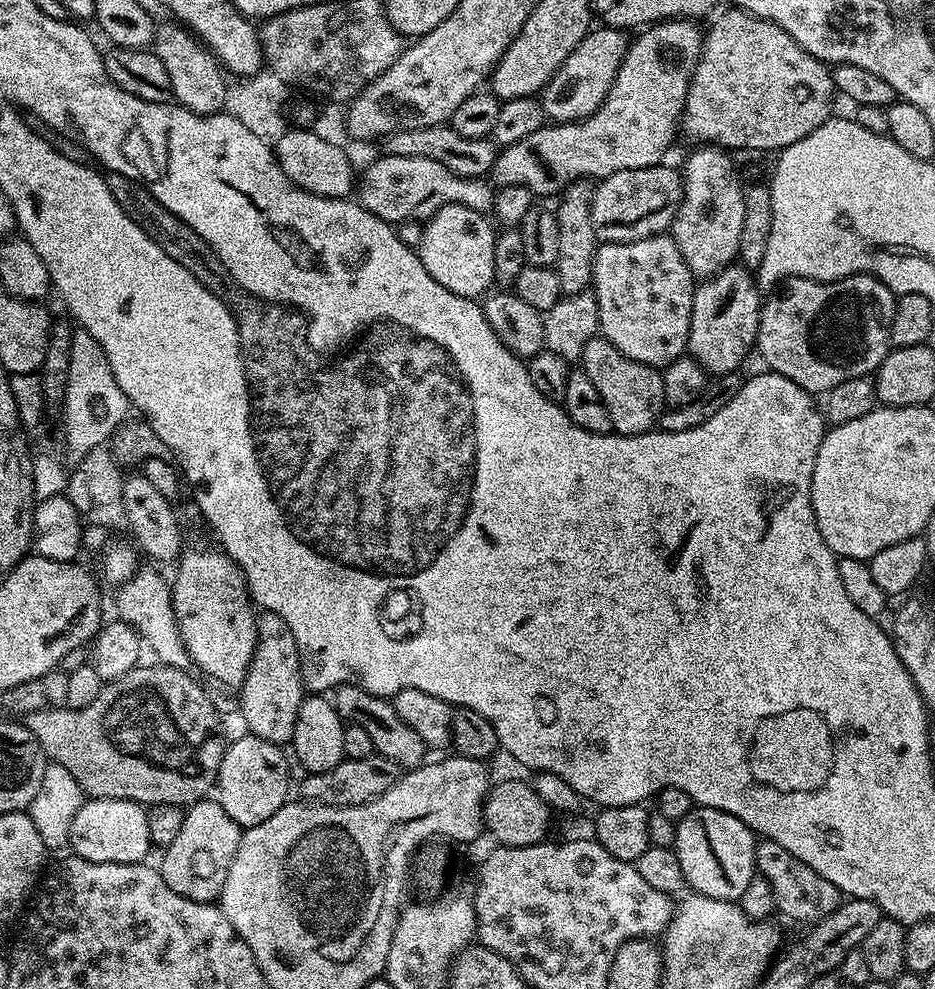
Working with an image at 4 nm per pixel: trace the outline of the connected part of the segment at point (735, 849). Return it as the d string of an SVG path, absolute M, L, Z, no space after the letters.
M693 807L686 818L682 818L676 826L676 843L674 850L678 854L678 863L682 865L684 883L697 896L718 898L719 900L739 901L742 890L750 886L750 878L758 875L756 870L756 846L758 840L751 828L738 818L713 808Z

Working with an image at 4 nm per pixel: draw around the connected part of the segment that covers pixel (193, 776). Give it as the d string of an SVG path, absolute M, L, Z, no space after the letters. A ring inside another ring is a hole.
M159 662L151 663L133 668L122 674L122 678L107 681L97 698L81 709L46 706L23 717L24 727L34 734L45 757L51 763L61 764L70 770L70 774L74 774L74 782L82 786L85 797L94 800L129 800L145 806L187 806L205 799L215 789L216 775L226 747L225 741L220 741L216 733L215 702L192 677L191 671Z

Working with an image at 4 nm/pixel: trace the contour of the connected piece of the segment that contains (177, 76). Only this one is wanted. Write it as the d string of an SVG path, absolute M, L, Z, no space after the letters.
M176 22L168 23L157 23L150 48L158 58L162 58L162 66L166 66L172 100L194 114L212 116L223 109L226 98L226 80L222 65L185 27Z

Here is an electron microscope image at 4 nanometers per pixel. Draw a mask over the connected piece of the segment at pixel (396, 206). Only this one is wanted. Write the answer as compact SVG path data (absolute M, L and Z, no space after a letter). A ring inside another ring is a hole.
M377 155L378 158L358 176L358 202L367 212L382 218L387 224L401 226L407 220L427 221L442 206L464 204L475 212L487 213L492 207L494 188L487 179L462 178L450 174L446 166L431 158L402 158Z

